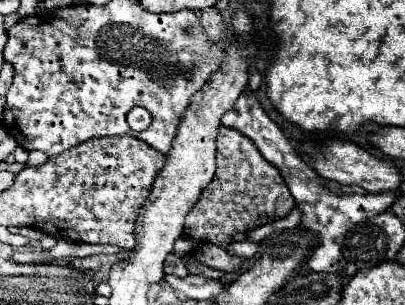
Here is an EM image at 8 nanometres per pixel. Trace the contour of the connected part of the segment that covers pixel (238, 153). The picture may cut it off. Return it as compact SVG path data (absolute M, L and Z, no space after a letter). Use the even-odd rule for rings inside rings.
M221 127L217 135L217 171L207 191L201 193L199 201L187 213L185 235L197 245L215 243L225 247L231 243L231 235L237 231L247 231L265 215L265 219L281 219L289 215L295 199L289 193L281 173L261 157L251 139L239 131Z

